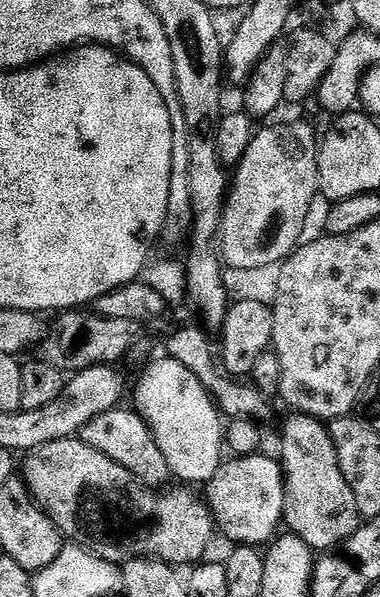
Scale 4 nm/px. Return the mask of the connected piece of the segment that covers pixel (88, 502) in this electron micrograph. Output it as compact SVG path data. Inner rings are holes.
M83 439L51 442L36 452L30 452L24 459L26 459L25 481L29 484L27 487L33 500L49 514L50 519L56 523L66 538L78 537L81 541L101 541L105 537L105 532L110 529L113 534L109 537L107 557L120 567L127 561L142 559L165 561L174 567L182 567L181 565L193 567L206 560L205 552L213 541L215 522L208 504L202 498L200 501L195 494L188 493L193 492L188 488L166 488L164 491L158 491L139 480L134 473L127 471L119 463L115 463L105 453L91 447Z

